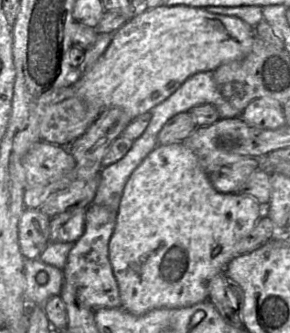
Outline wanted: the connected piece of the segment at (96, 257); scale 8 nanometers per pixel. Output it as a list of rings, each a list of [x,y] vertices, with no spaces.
[[[96,204],[86,208],[84,232],[74,242],[62,269],[64,282],[74,285],[81,302],[94,309],[122,307],[118,283],[109,260],[109,241],[115,228],[116,214],[116,210]]]

